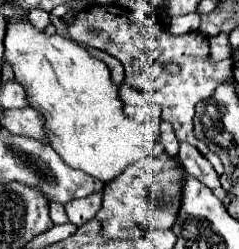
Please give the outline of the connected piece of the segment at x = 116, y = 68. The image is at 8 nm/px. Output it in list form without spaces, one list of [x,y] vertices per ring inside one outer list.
[[[105,53],[105,57],[103,57],[103,63],[109,67],[109,71],[111,71],[111,81],[113,81],[113,85],[117,85],[117,87],[121,87],[121,83],[123,83],[123,65],[115,59],[115,57],[111,57],[111,55],[107,55]]]

